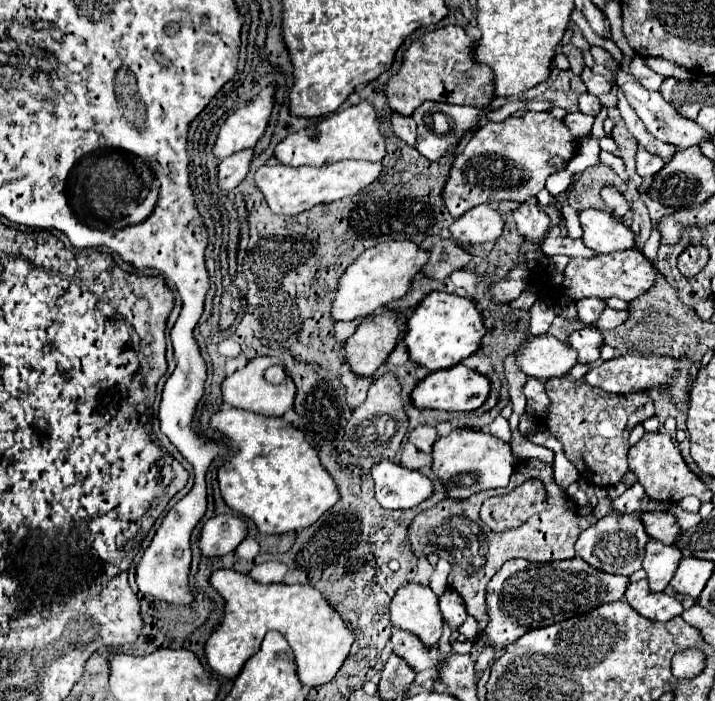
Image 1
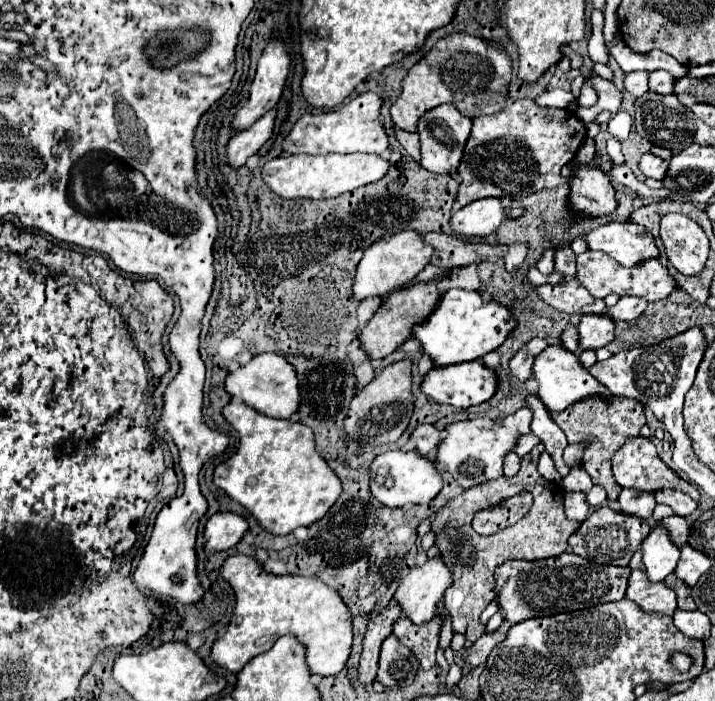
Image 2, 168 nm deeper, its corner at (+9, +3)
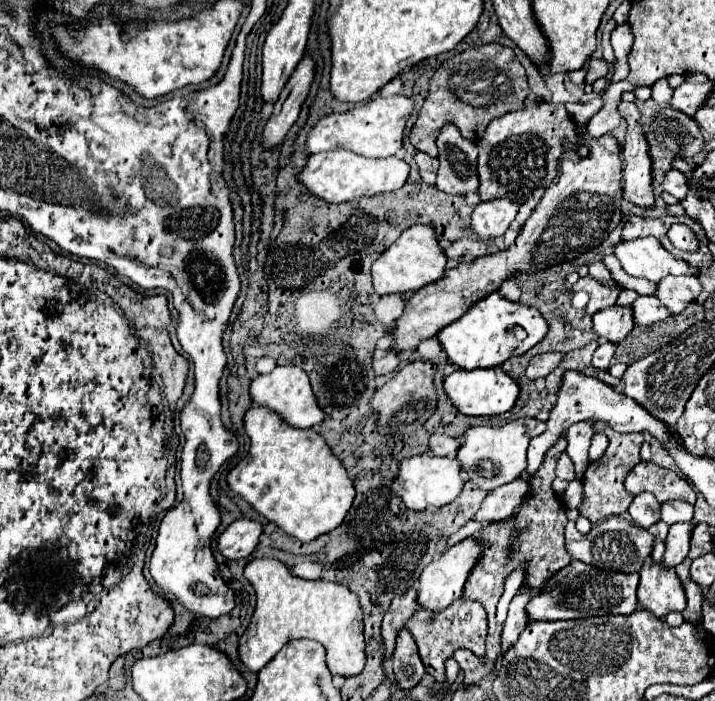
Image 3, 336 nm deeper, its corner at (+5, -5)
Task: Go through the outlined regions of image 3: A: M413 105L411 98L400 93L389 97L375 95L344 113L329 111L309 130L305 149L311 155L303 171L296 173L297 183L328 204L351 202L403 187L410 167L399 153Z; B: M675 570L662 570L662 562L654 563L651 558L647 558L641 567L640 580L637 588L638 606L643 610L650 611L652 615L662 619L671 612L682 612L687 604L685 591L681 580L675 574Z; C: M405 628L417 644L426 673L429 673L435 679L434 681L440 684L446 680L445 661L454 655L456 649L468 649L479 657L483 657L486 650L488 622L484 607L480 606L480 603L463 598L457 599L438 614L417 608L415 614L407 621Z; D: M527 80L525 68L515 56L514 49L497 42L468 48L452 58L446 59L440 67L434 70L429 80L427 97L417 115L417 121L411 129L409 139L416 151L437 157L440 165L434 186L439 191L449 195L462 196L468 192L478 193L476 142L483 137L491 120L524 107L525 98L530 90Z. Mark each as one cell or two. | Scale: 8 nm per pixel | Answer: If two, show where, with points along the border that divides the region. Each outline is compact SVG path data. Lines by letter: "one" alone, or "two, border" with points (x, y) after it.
A: two, border (311, 154), (346, 149), (369, 157), (398, 155)
B: one
C: one
D: two, border (475, 142), (465, 137), (453, 124), (447, 122), (439, 130), (435, 139), (437, 157)

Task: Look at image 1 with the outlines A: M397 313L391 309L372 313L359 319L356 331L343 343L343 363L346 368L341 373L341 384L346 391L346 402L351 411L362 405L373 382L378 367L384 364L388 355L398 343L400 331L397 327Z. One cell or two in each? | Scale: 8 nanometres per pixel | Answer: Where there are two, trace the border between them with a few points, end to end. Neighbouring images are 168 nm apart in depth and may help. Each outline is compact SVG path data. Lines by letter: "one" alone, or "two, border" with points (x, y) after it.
A: two, border (346, 368), (362, 377), (372, 378)

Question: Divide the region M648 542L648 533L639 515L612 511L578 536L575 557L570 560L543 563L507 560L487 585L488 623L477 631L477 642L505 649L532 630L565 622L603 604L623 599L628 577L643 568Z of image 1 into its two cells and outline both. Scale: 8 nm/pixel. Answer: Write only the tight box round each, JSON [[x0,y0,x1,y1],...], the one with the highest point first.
[[574,511,648,577],[477,556,628,649]]

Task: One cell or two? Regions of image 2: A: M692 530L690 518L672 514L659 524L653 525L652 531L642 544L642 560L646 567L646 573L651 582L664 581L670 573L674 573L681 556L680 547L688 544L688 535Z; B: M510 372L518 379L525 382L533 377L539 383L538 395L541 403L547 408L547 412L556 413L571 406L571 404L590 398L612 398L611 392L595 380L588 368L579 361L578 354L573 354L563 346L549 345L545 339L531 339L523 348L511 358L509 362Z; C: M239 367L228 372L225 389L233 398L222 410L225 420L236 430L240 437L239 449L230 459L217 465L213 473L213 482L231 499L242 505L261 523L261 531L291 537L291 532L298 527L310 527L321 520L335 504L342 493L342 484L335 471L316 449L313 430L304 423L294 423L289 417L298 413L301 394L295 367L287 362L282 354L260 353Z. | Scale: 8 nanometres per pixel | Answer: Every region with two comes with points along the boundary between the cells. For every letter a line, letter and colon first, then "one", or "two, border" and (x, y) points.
A: two, border (657, 524), (667, 531), (670, 540), (679, 547)
B: two, border (548, 345), (535, 357), (532, 364), (532, 376)
C: two, border (233, 399), (245, 402), (268, 416), (289, 419)

